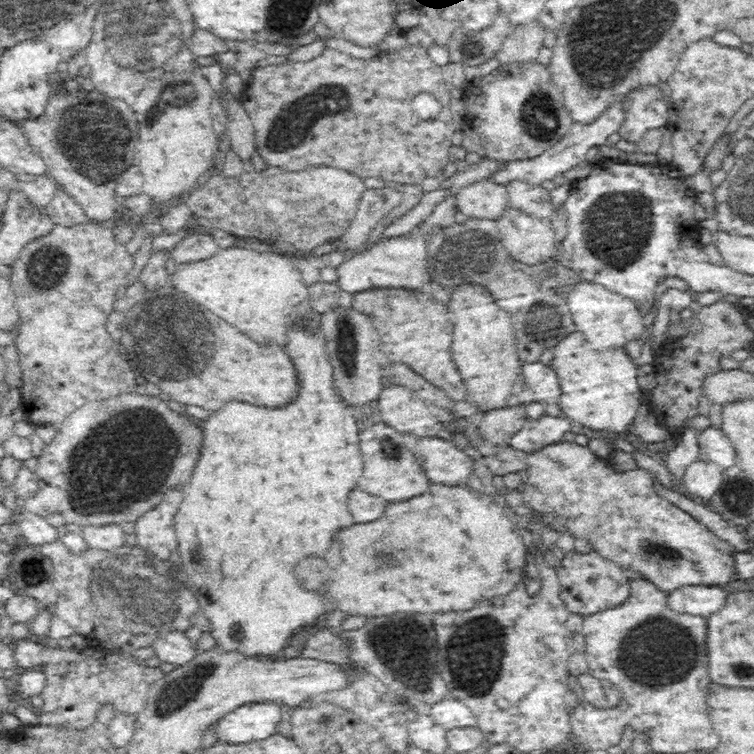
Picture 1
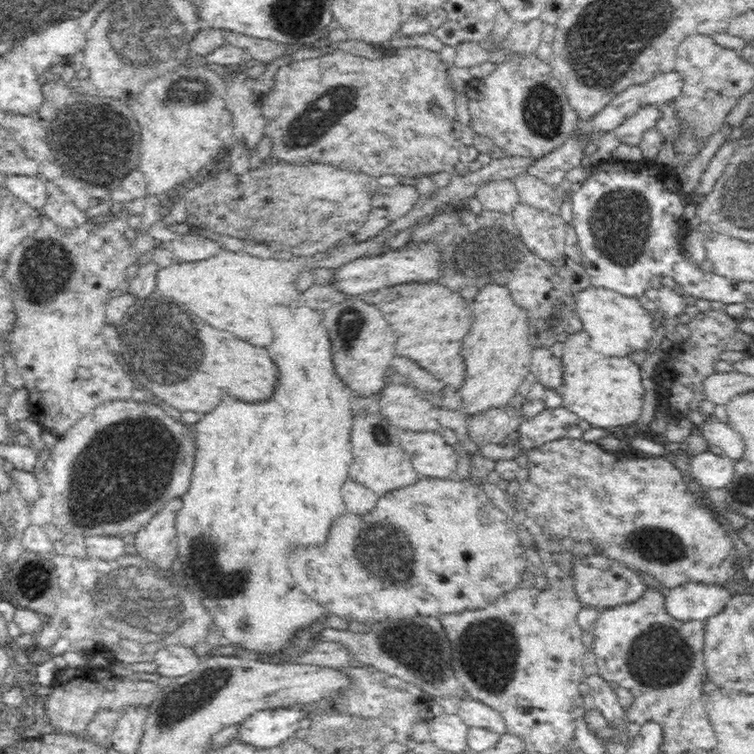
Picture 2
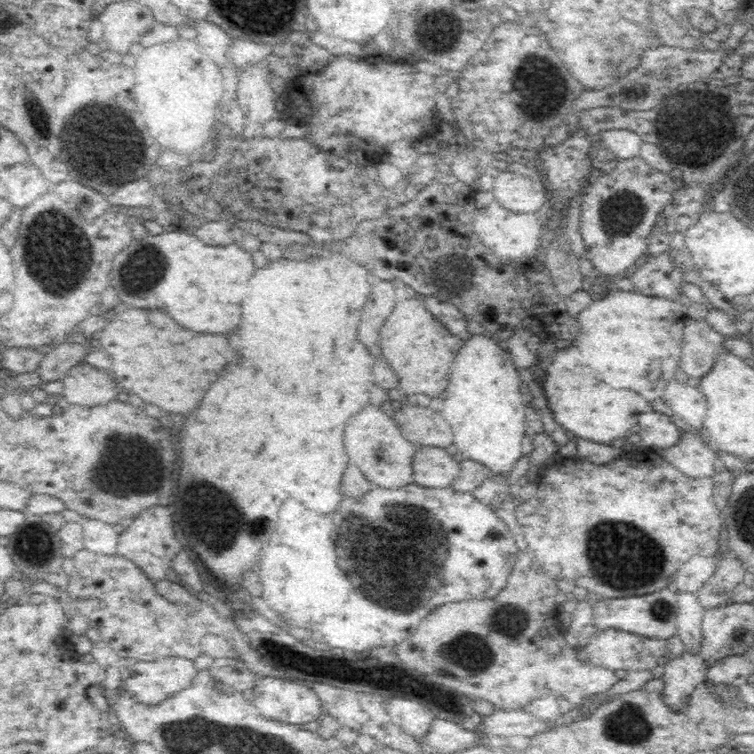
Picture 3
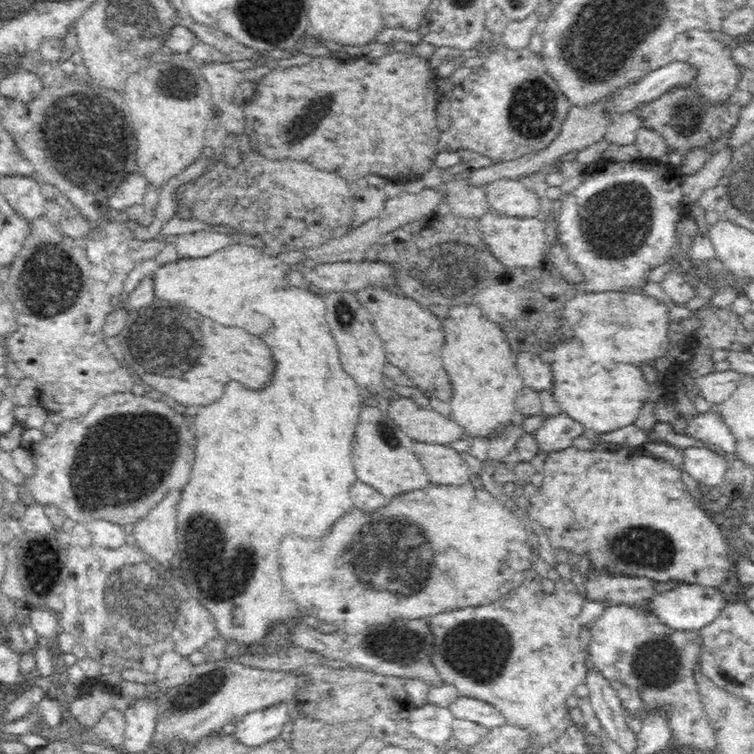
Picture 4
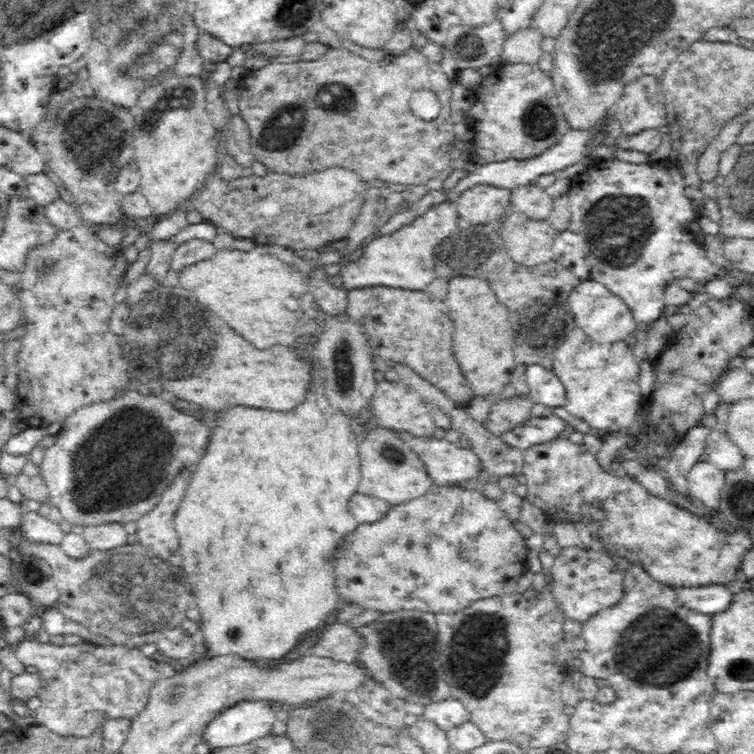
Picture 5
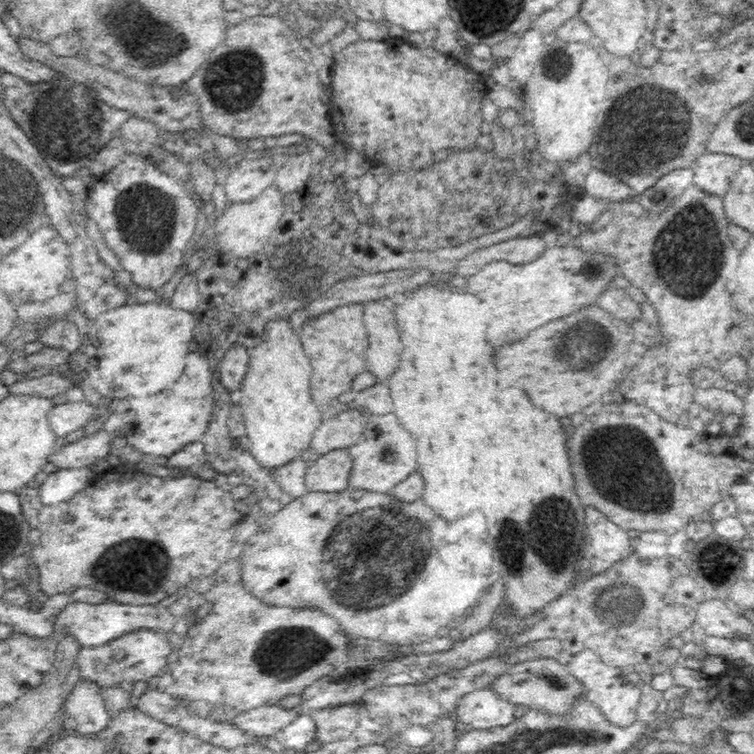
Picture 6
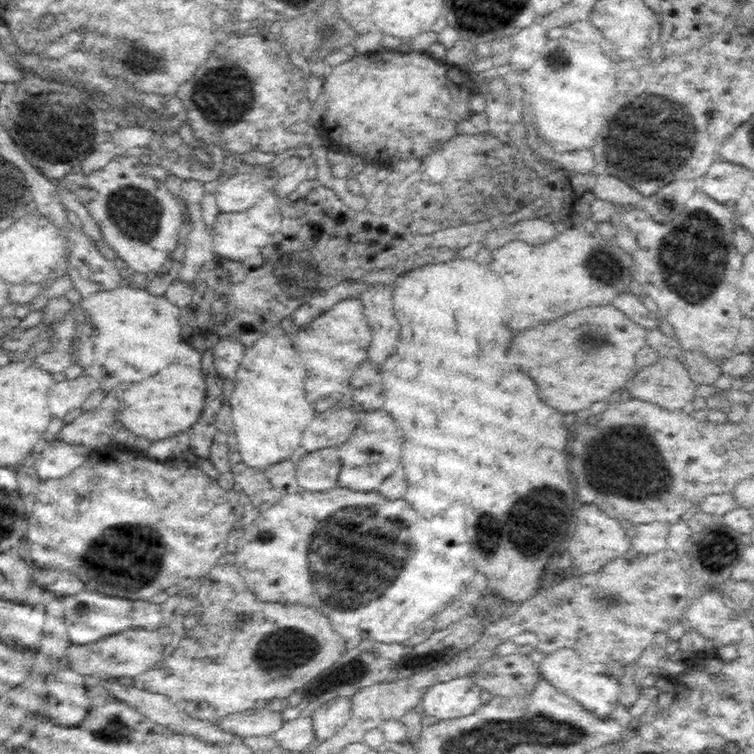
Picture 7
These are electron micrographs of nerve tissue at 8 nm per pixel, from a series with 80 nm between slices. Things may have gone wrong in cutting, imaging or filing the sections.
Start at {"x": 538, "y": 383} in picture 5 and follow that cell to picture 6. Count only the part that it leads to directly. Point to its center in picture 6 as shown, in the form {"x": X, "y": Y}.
{"x": 233, "y": 368}

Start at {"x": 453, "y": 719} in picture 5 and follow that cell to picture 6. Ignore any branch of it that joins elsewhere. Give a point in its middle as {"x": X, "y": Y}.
{"x": 264, "y": 721}

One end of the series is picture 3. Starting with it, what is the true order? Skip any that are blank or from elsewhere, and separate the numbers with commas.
3, 7, 6, 4, 2, 1, 5

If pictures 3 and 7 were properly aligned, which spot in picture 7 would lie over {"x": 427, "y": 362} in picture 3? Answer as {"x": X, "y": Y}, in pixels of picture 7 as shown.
{"x": 324, "y": 364}

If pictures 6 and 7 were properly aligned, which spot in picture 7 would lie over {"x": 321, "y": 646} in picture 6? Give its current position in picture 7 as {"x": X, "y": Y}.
{"x": 314, "y": 645}

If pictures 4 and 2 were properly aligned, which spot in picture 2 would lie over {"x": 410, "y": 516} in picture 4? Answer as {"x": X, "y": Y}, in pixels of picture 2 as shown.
{"x": 398, "y": 512}

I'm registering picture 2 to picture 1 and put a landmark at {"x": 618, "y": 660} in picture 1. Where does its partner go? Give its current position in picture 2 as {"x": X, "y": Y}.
{"x": 622, "y": 662}

